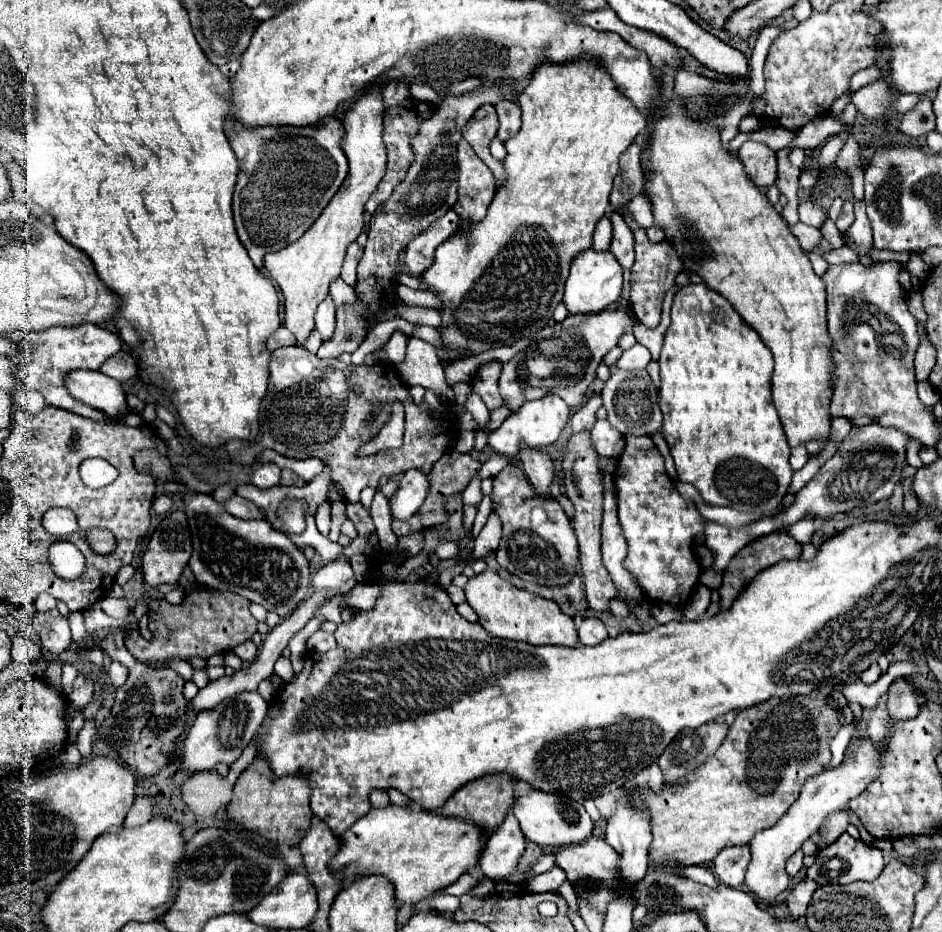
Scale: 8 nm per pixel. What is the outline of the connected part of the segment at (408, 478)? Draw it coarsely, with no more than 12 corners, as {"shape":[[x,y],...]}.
{"shape":[[406,471],[390,499],[392,515],[406,521],[424,503],[430,481]]}

